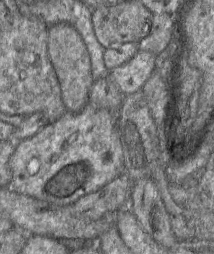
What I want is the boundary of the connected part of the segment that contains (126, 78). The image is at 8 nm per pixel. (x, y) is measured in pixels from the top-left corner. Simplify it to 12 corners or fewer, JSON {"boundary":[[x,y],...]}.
{"boundary":[[138,51],[110,71],[124,96],[141,90],[155,72],[156,57]]}

